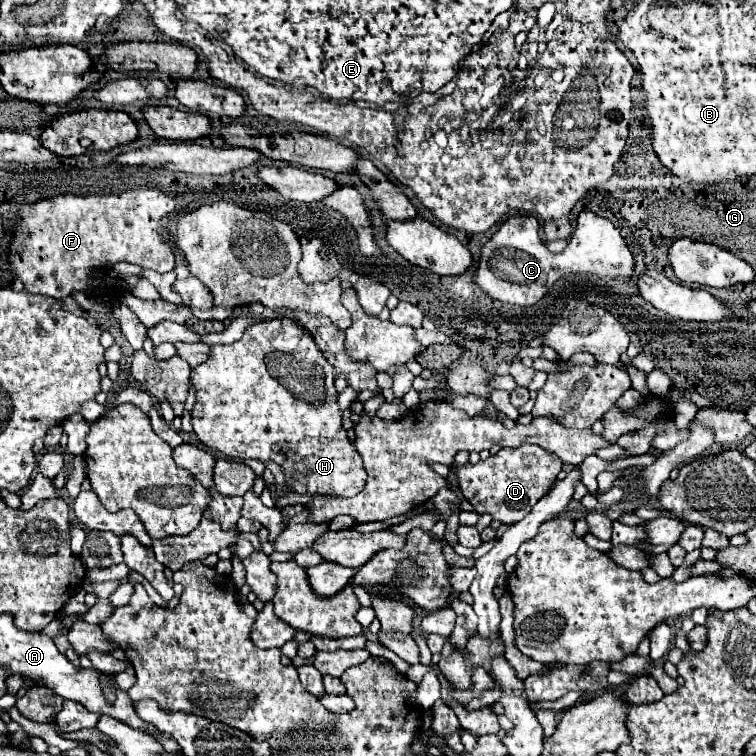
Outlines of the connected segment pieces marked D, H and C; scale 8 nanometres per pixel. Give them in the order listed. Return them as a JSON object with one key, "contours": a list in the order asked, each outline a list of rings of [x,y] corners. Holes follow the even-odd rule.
{"contours":[[[[524,444],[518,448],[500,448],[498,454],[488,456],[478,464],[464,464],[456,468],[456,476],[462,494],[478,514],[490,514],[492,520],[512,526],[520,522],[532,510],[532,506],[556,484],[560,470],[562,462],[556,458],[556,454],[548,454],[534,444]]],[[[274,318],[256,322],[246,328],[244,336],[234,344],[212,346],[210,358],[198,364],[190,374],[192,384],[196,384],[196,404],[192,410],[194,432],[200,442],[218,450],[230,458],[256,458],[260,462],[274,460],[284,468],[286,482],[294,492],[302,494],[336,494],[354,496],[364,488],[366,470],[362,458],[350,442],[346,430],[342,428],[342,412],[336,406],[338,392],[334,388],[334,368],[318,350],[314,338],[290,318]],[[276,374],[324,374],[326,392],[320,402],[300,400],[282,382],[284,376]]],[[[582,210],[578,214],[570,242],[562,254],[552,254],[546,250],[544,240],[540,238],[540,223],[534,216],[508,218],[500,226],[500,230],[482,246],[482,260],[474,280],[494,300],[516,306],[532,306],[564,274],[598,274],[606,278],[630,278],[632,272],[634,254],[630,252],[626,240],[620,236],[616,226],[610,220],[596,216],[594,212]]]]}

